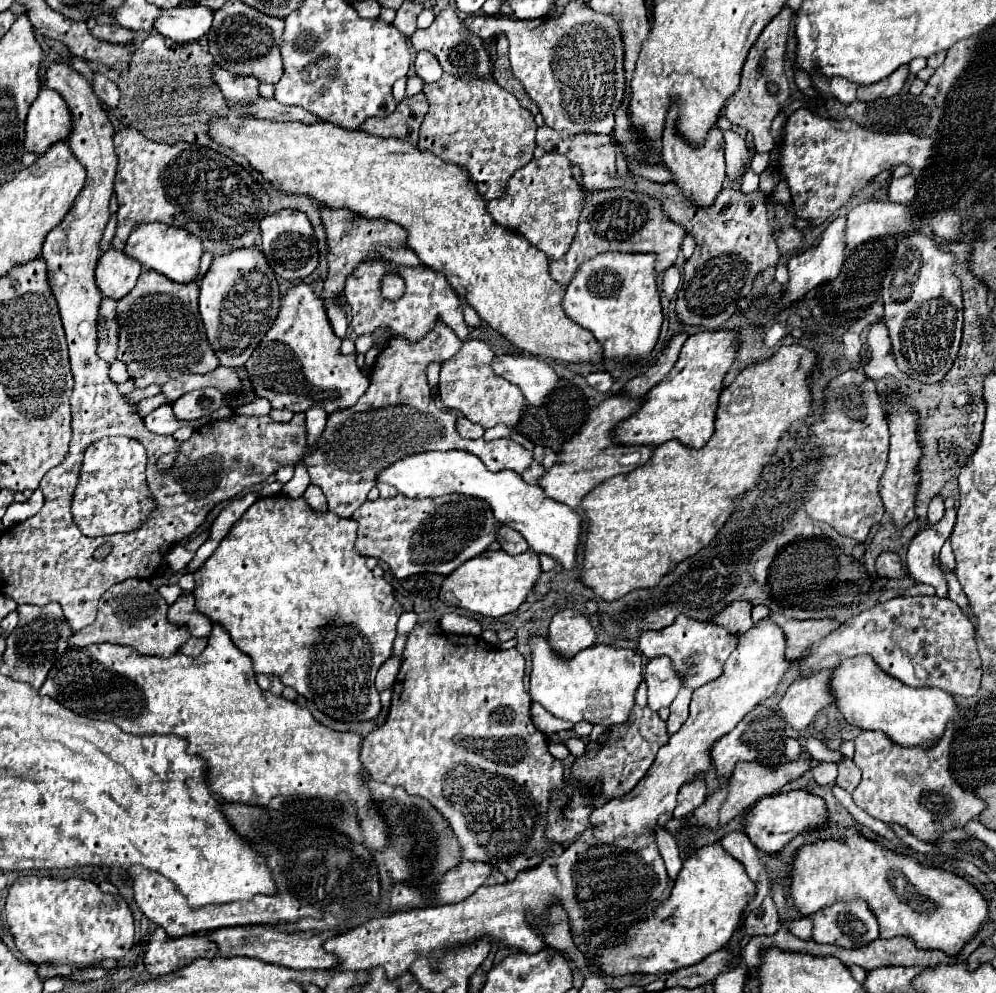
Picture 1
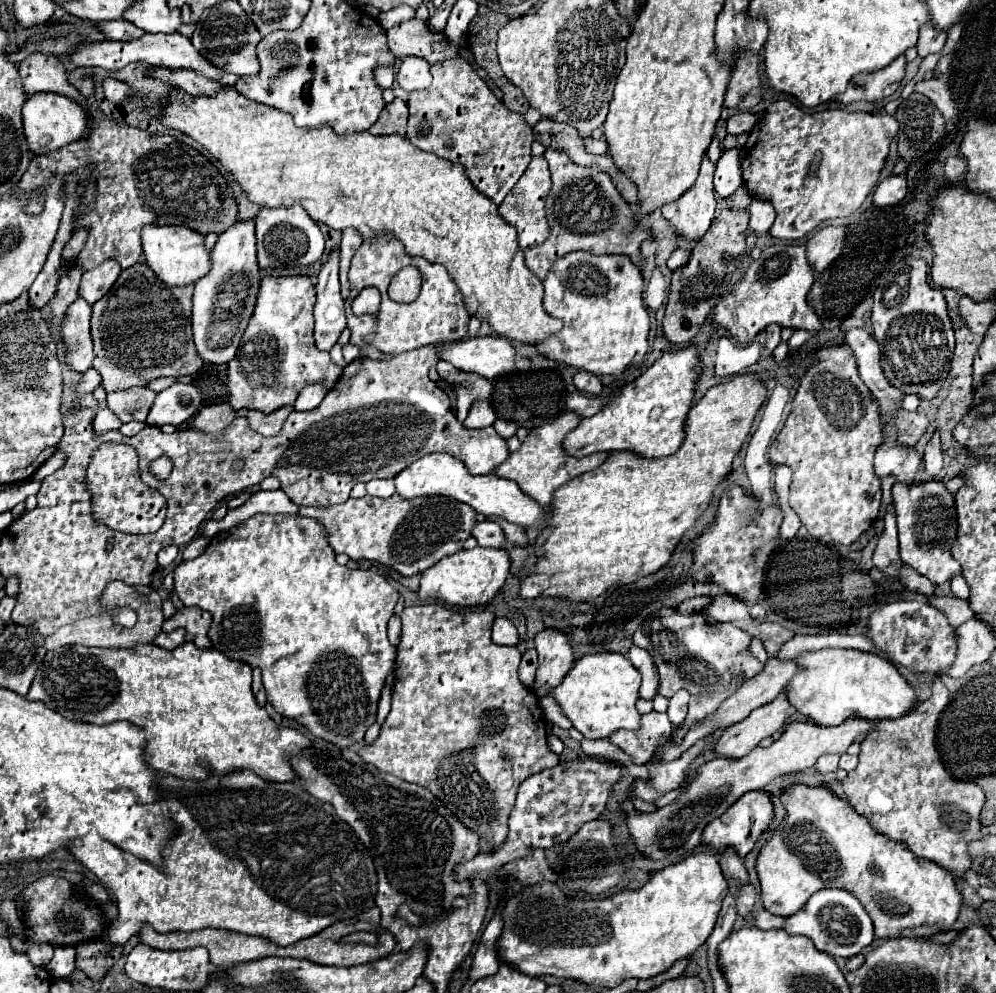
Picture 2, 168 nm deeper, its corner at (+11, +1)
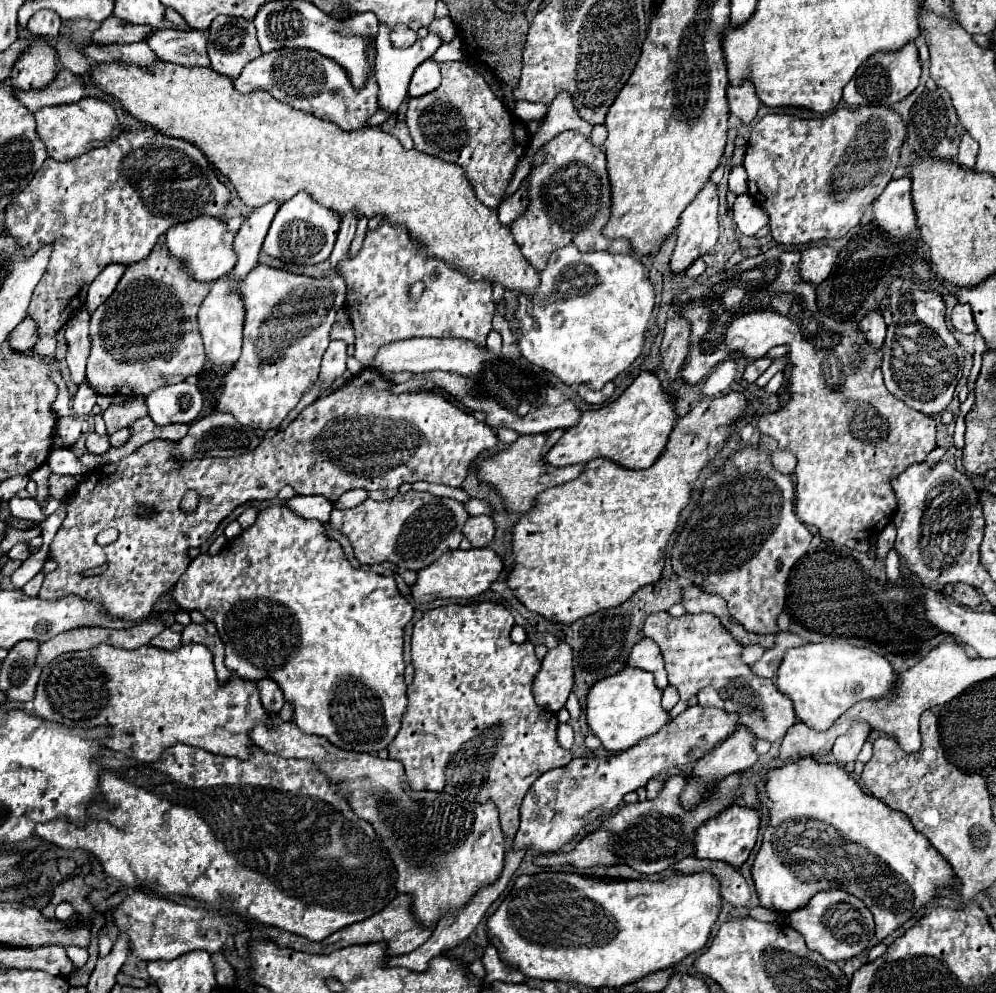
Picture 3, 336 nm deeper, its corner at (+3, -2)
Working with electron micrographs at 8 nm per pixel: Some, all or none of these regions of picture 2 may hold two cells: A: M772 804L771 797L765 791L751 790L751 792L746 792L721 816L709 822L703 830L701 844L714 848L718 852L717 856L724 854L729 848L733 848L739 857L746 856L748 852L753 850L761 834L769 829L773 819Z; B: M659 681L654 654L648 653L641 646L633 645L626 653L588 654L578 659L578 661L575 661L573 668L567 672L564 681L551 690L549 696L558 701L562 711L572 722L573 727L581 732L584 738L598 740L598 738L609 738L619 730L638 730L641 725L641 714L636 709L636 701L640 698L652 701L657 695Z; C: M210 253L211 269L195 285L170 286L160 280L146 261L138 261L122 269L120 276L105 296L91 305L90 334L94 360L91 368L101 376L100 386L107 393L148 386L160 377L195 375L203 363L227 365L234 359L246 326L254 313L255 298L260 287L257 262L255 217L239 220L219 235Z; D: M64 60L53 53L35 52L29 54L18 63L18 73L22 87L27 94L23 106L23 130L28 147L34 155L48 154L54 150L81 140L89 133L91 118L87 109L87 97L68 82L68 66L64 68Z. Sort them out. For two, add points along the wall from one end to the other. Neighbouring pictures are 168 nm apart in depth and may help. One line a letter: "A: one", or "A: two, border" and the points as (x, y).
A: one
B: two, border (626, 653), (627, 659), (641, 676), (638, 689), (640, 697)
C: two, border (194, 285), (190, 314), (192, 341), (195, 351), (203, 362)
D: two, border (27, 97), (39, 91), (51, 91), (67, 95), (86, 108)

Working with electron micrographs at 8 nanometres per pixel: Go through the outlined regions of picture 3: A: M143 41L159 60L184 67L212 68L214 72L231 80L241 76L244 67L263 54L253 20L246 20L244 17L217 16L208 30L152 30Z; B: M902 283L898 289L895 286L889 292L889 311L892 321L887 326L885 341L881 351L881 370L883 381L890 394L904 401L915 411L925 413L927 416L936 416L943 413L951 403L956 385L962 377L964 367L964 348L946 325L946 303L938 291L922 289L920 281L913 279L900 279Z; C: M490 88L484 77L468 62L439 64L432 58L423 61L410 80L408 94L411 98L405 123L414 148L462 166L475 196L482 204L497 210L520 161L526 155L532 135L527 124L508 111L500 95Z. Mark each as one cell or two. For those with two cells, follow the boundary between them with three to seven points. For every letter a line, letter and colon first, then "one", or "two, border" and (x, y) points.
A: two, border (207, 30), (206, 53), (210, 67)
B: one
C: two, border (440, 64), (440, 82), (438, 86), (434, 90), (411, 97)

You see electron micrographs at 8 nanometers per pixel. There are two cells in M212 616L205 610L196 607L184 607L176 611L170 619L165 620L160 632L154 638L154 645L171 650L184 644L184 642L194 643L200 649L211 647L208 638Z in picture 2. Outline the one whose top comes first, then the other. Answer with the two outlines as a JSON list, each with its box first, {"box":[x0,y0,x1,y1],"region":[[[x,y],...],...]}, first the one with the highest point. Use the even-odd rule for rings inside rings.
[{"box":[162,607,212,649],"region":[[[184,607],[176,611],[170,619],[165,620],[162,626],[164,632],[174,632],[177,629],[185,630],[185,642],[194,643],[200,649],[211,647],[208,638],[212,616],[205,610],[196,607]]]},{"box":[154,629,185,650],"region":[[[177,629],[174,632],[160,632],[156,638],[154,638],[154,645],[160,646],[160,648],[165,648],[171,650],[181,646],[185,642],[185,630]]]}]

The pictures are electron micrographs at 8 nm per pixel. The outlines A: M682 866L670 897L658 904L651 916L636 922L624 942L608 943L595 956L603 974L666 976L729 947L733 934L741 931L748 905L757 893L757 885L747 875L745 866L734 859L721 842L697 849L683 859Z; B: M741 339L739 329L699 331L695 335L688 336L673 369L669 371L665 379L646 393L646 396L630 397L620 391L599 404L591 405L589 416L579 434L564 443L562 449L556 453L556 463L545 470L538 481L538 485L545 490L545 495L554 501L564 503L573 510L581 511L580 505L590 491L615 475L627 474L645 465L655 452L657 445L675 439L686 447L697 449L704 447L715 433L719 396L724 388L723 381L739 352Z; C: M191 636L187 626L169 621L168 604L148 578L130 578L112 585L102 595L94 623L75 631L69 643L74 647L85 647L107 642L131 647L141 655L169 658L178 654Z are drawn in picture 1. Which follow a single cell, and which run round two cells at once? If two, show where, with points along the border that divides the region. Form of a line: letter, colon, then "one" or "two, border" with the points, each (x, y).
A: one
B: two, border (645, 396), (642, 404), (630, 417), (614, 429), (613, 439), (621, 444), (655, 446)
C: one

